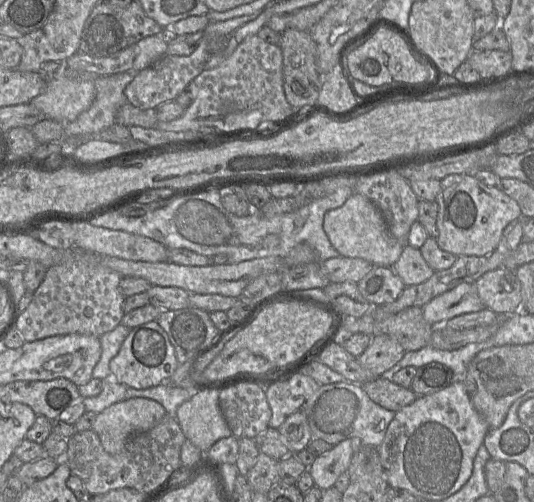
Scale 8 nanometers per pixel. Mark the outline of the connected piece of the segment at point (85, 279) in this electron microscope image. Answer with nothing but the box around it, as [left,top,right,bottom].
[16,254,125,342]

